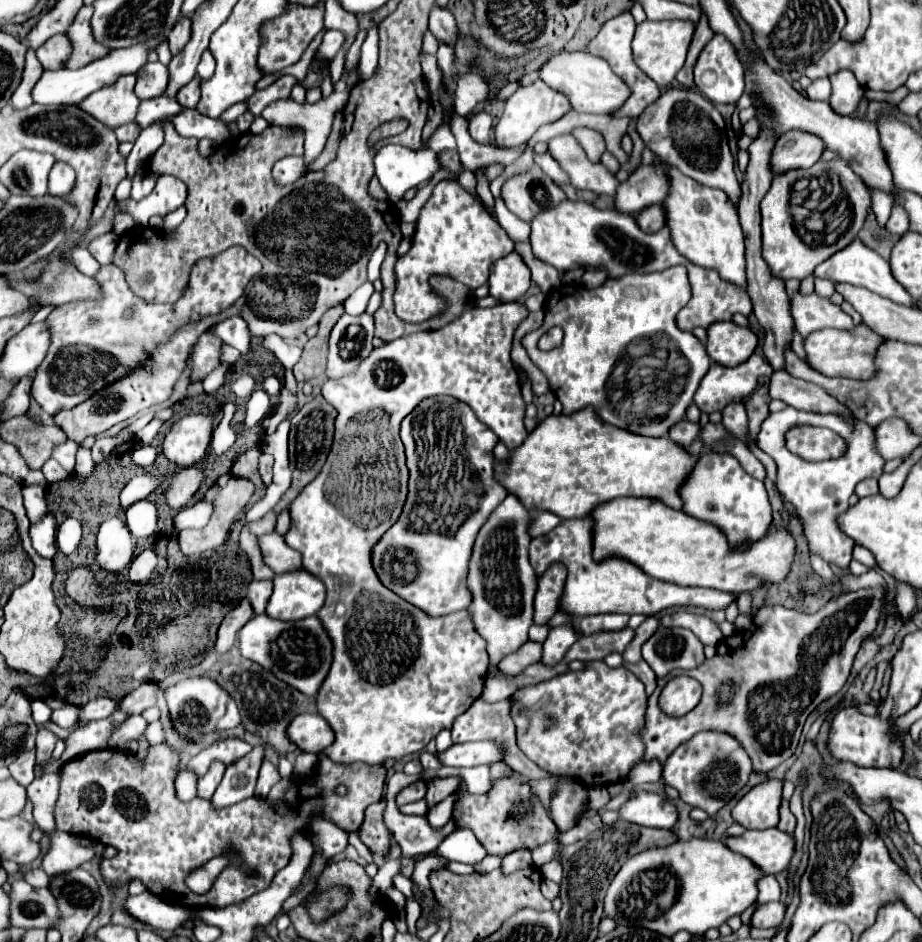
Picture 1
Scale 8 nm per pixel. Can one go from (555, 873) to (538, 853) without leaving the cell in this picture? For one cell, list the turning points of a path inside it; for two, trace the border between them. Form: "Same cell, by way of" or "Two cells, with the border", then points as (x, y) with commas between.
Two cells, with the border (539, 866), (544, 865), (549, 861), (552, 861), (559, 851)

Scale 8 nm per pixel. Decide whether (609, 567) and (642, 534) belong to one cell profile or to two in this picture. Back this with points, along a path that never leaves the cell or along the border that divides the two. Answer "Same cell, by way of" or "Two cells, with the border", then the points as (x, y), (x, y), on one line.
Two cells, with the border (594, 555), (596, 560), (603, 560), (608, 558), (609, 555), (619, 556), (639, 566)

